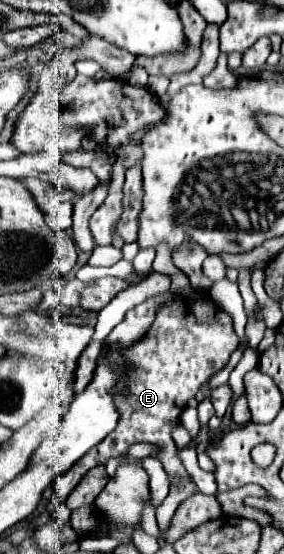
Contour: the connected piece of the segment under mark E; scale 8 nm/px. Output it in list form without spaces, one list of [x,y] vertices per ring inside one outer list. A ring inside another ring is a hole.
[[[202,294],[188,296],[188,300],[182,298],[182,302],[178,298],[172,306],[160,310],[148,338],[128,350],[128,360],[134,364],[134,370],[124,376],[124,390],[128,398],[120,400],[120,426],[116,426],[116,430],[108,434],[108,438],[104,438],[96,450],[90,450],[84,458],[80,458],[72,470],[54,480],[54,494],[66,502],[72,488],[90,468],[106,464],[110,458],[124,458],[126,448],[134,442],[152,442],[162,448],[162,452],[156,456],[164,462],[170,482],[188,478],[188,472],[176,454],[176,444],[170,432],[178,422],[178,416],[184,412],[186,402],[194,398],[199,388],[228,364],[236,346],[238,336],[232,330],[230,314],[220,310],[214,300],[204,298]]]

